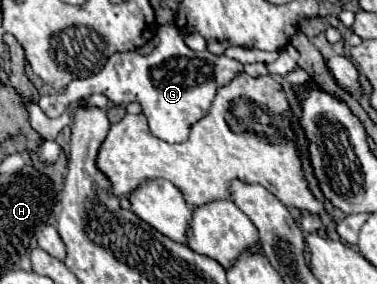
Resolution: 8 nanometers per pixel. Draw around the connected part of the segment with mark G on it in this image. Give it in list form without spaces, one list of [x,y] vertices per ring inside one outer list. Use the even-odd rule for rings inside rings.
[[[160,26],[158,30],[160,44],[146,56],[140,52],[116,52],[108,58],[104,68],[98,74],[88,78],[72,80],[64,92],[56,92],[52,96],[40,96],[40,108],[46,116],[58,118],[68,104],[74,104],[90,94],[106,94],[114,104],[126,106],[130,102],[140,102],[144,116],[148,118],[150,132],[166,140],[170,144],[184,142],[190,134],[190,124],[200,120],[204,112],[210,108],[214,94],[220,86],[228,84],[238,72],[242,72],[242,64],[226,58],[214,56],[212,52],[194,52],[186,46],[182,32],[176,26]]]

